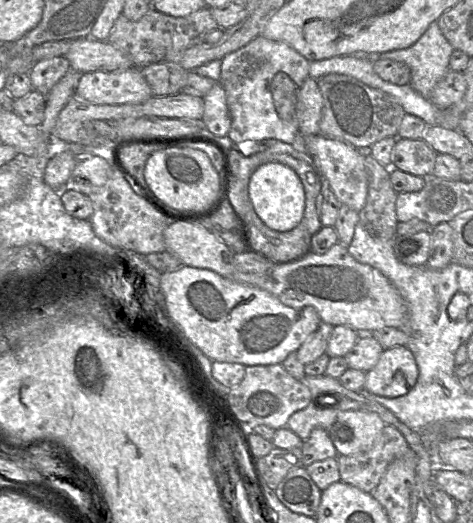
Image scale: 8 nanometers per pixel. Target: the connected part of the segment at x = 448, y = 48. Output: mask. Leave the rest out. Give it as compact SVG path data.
M433 21L424 34L412 45L403 49L397 49L381 53L355 53L352 56L366 57L371 61L378 59L391 59L404 62L410 68L409 85L423 98L430 98L437 83L447 74L449 69L449 59L454 48L442 34L437 21Z

